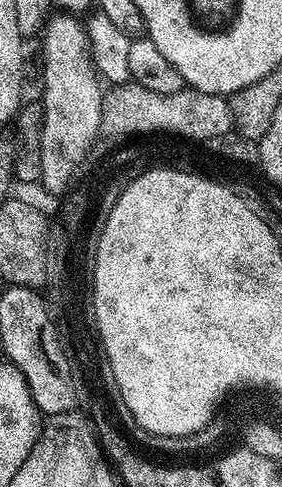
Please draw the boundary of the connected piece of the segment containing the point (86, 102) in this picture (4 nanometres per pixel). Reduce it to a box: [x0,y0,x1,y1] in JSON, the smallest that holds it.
[40,16,105,195]

